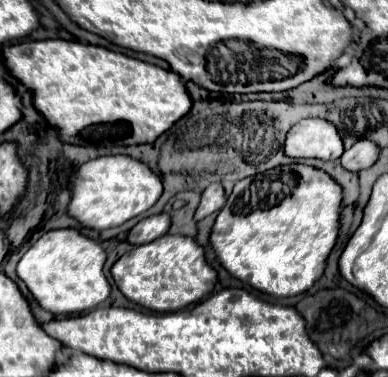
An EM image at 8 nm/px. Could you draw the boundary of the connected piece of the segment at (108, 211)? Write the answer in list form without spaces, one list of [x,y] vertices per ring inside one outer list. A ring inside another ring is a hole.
[[[101,156],[89,160],[77,168],[67,186],[71,190],[67,214],[73,216],[81,226],[97,232],[121,226],[129,218],[145,212],[157,202],[163,192],[159,174],[151,172],[145,164],[129,156]]]

